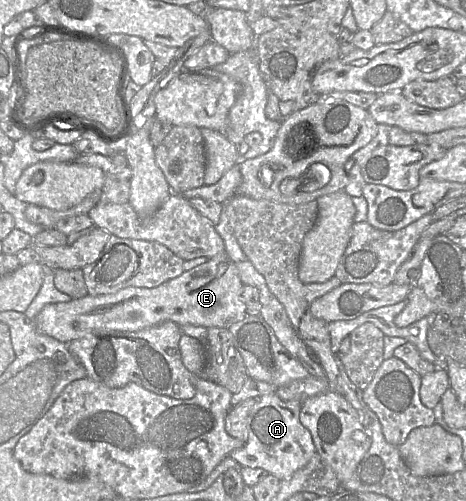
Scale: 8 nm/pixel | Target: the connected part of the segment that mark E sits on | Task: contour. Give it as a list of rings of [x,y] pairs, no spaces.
[[[225,251],[157,287],[128,287],[114,294],[88,294],[68,302],[48,304],[38,314],[36,325],[42,333],[64,343],[91,332],[134,332],[166,321],[179,326],[229,328],[247,315],[247,306],[241,299],[243,286],[236,263]]]

